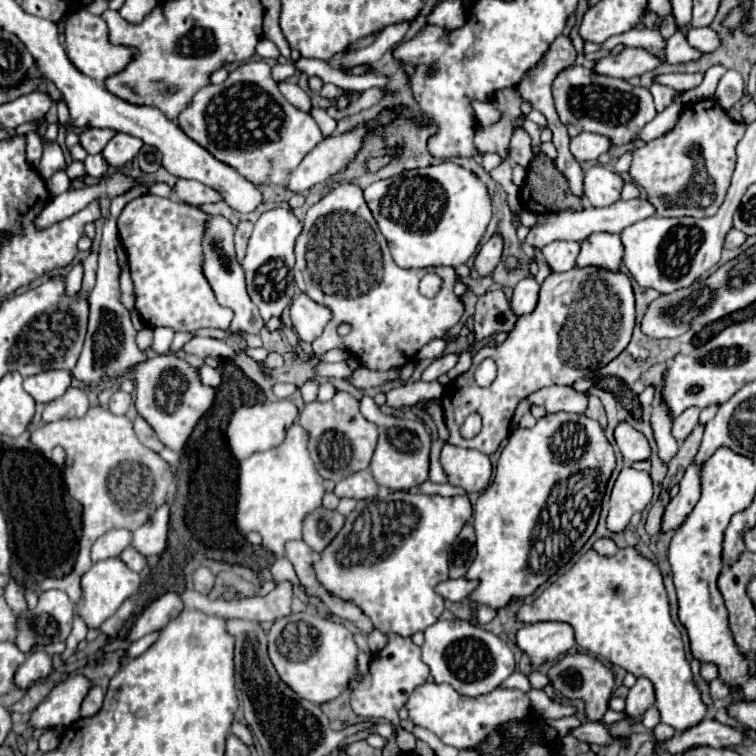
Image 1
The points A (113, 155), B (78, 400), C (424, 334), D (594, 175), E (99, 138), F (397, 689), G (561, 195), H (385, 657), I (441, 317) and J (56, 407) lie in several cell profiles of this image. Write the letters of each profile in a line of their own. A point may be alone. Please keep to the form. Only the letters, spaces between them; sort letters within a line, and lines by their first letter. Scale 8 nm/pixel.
A
B J
C I
D
E
F H
G

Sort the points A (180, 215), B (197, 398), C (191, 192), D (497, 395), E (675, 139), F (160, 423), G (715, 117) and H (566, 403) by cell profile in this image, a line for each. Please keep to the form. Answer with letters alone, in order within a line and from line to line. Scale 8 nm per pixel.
A
B F
C
D
E G
H

